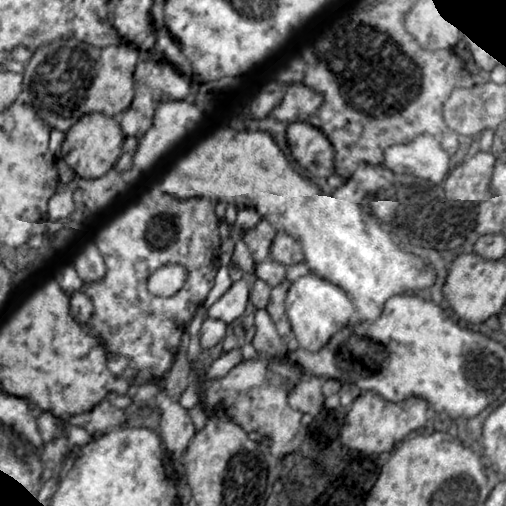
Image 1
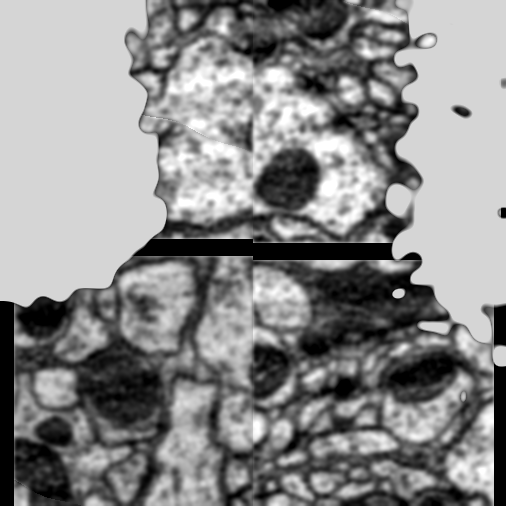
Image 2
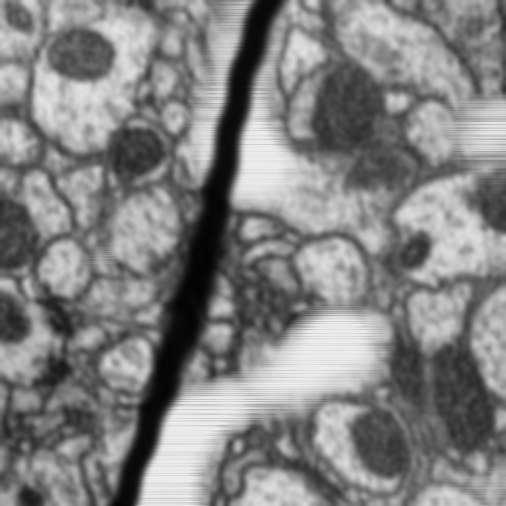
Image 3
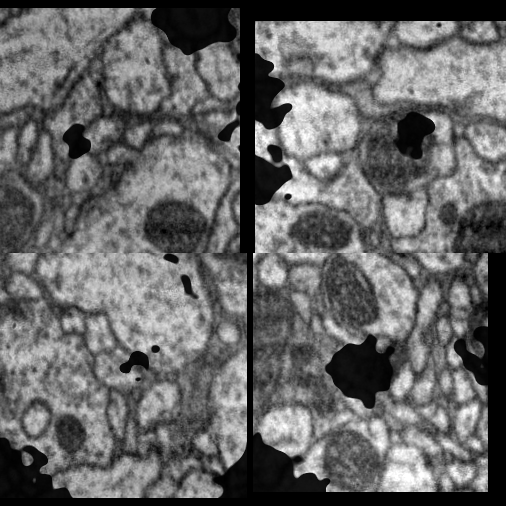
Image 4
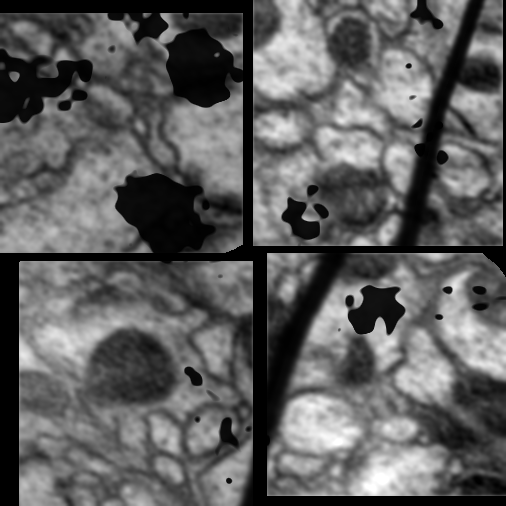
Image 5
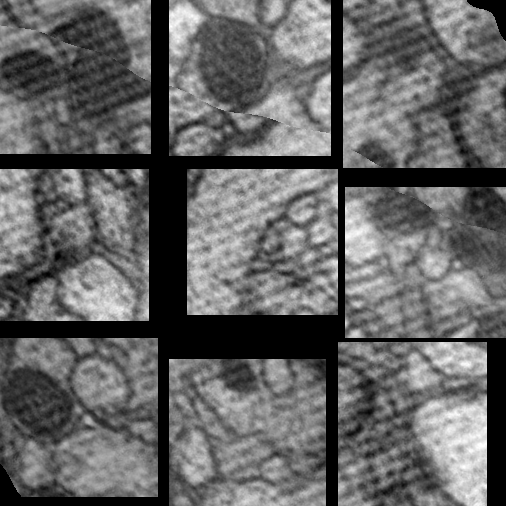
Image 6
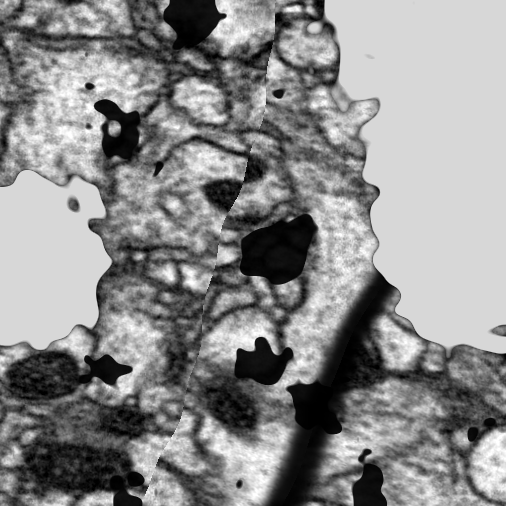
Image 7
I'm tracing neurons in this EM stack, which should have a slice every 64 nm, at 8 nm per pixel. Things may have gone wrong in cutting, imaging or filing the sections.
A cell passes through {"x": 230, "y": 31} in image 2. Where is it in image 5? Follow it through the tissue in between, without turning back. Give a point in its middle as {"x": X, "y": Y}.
{"x": 160, "y": 150}

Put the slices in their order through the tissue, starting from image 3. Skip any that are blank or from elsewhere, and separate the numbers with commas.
3, 5, 7, 1, 6, 4, 2

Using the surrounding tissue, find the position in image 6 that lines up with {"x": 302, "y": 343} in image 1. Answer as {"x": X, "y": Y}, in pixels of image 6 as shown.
{"x": 384, "y": 253}

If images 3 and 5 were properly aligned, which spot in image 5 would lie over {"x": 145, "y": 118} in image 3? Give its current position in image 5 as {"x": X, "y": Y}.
{"x": 333, "y": 15}

